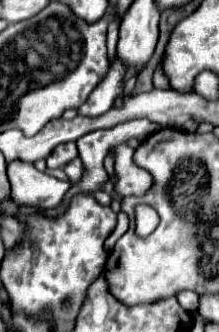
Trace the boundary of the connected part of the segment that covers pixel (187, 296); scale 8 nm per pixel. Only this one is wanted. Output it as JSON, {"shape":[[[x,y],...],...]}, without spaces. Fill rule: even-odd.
{"shape":[[[182,291],[182,293],[178,293],[176,297],[178,297],[180,305],[182,305],[186,311],[190,311],[190,313],[196,313],[196,311],[198,311],[198,301],[200,301],[200,295],[198,295],[198,293],[194,293],[194,291]]]}

